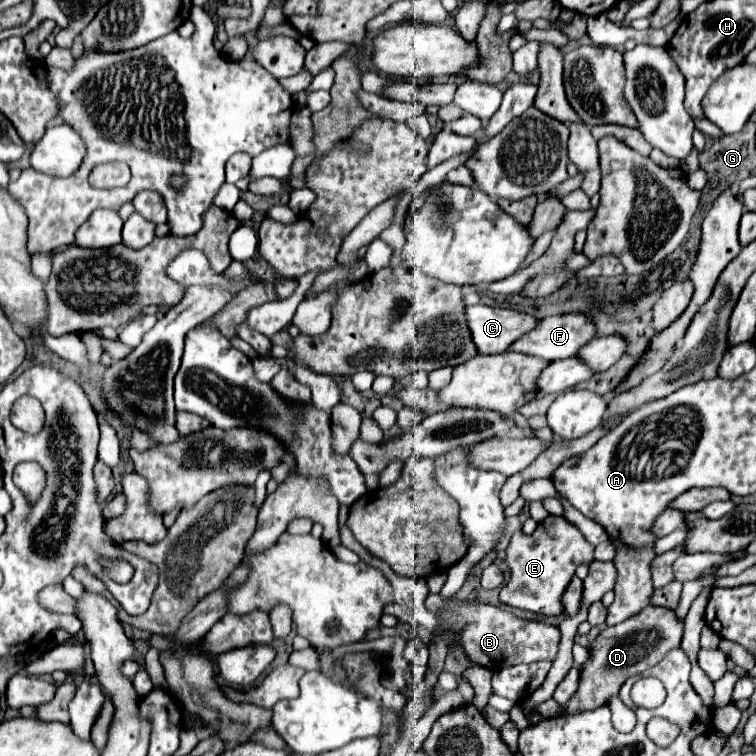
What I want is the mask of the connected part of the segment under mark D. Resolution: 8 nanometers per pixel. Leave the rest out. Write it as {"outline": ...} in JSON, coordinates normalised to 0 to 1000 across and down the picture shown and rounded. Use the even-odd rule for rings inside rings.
{"outline":[[[857,802],[847,812],[825,823],[799,831],[786,847],[786,852],[780,854],[783,870],[770,881],[767,910],[757,921],[757,926],[743,934],[743,942],[757,944],[765,939],[786,939],[802,931],[802,926],[810,918],[817,918],[828,897],[862,884],[878,870],[884,860],[899,854],[902,833],[905,833],[902,828],[905,828],[905,820],[897,820],[892,807],[876,804],[876,802]]]}

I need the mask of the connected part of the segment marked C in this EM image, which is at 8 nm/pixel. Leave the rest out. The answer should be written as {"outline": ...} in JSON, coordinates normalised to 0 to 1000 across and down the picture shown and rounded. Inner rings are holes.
{"outline":[[[640,402],[616,407],[624,450],[635,468],[661,468],[675,463],[683,447],[706,437],[709,421],[672,407],[651,407]]]}

